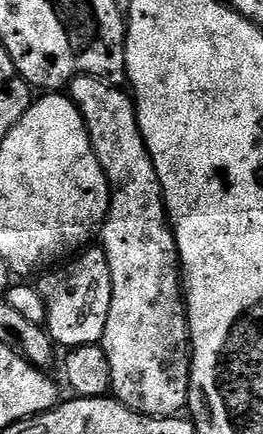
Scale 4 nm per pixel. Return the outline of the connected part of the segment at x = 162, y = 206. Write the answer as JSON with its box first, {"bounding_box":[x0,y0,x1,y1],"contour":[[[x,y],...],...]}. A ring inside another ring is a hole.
{"bounding_box":[68,75,190,417],"contour":[[[78,75],[68,85],[68,98],[86,118],[86,128],[94,140],[94,151],[110,182],[110,212],[100,232],[100,246],[112,269],[112,309],[108,309],[108,325],[100,346],[111,366],[111,388],[116,398],[142,415],[174,417],[190,401],[190,320],[186,317],[186,301],[182,268],[174,229],[166,214],[166,199],[156,173],[156,165],[146,148],[146,139],[138,124],[138,109],[121,86],[96,75]]]}

